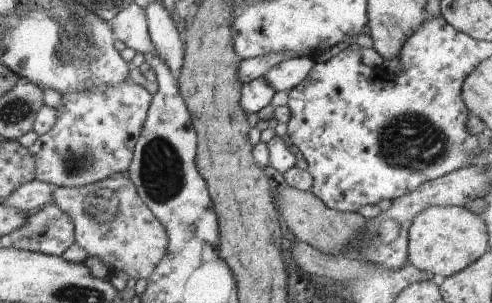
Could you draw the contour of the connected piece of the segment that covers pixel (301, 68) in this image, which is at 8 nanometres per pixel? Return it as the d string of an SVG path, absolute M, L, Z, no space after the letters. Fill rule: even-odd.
M310 56L289 59L271 68L264 76L265 82L271 84L275 91L288 91L301 84L309 76L313 66L315 61Z

